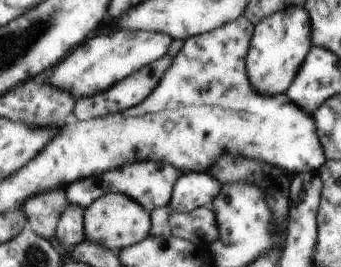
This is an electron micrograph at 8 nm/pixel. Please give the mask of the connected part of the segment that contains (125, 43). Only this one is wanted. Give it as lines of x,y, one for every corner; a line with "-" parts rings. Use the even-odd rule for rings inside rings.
123,29
111,34
97,33
97,36
92,35
82,45
72,49
44,78
57,90
71,90
71,94
75,94
75,100
79,96
93,96
164,57
171,42
171,36
163,32
139,31
131,34
131,31

